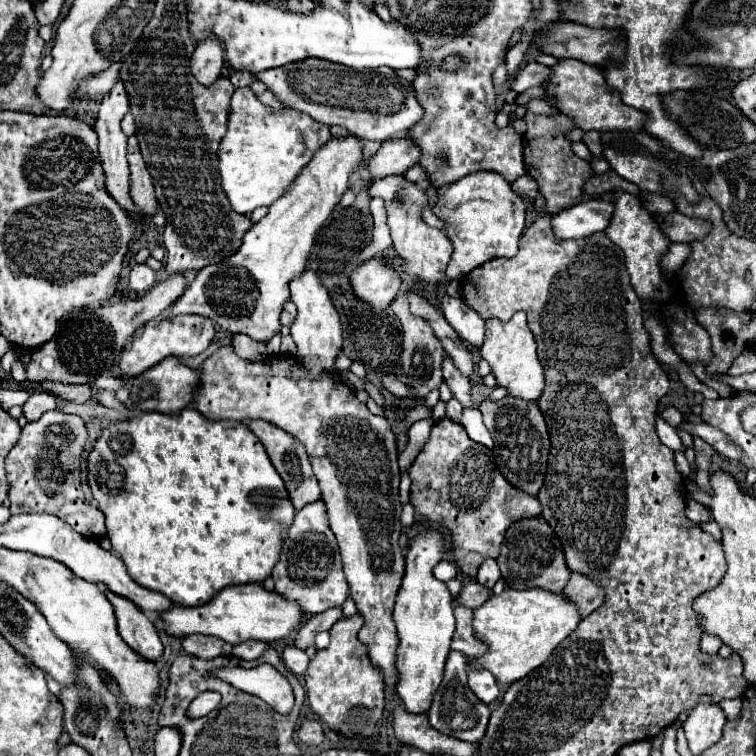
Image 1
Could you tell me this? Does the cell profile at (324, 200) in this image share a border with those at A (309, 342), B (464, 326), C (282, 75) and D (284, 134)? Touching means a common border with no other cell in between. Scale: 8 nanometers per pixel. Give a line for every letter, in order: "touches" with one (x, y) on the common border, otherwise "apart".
A: touches (291, 279)
B: apart
C: touches (355, 135)
D: touches (300, 171)

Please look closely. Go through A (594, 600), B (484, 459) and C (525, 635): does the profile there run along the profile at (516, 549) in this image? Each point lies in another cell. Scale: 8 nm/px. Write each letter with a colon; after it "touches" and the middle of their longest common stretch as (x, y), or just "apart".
A: touches (568, 582)
B: touches (509, 526)
C: touches (534, 587)

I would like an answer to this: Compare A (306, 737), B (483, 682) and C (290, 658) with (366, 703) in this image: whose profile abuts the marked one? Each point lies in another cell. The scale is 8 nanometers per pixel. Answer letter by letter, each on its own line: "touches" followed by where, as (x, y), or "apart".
A: touches (319, 720)
B: apart
C: touches (307, 668)

